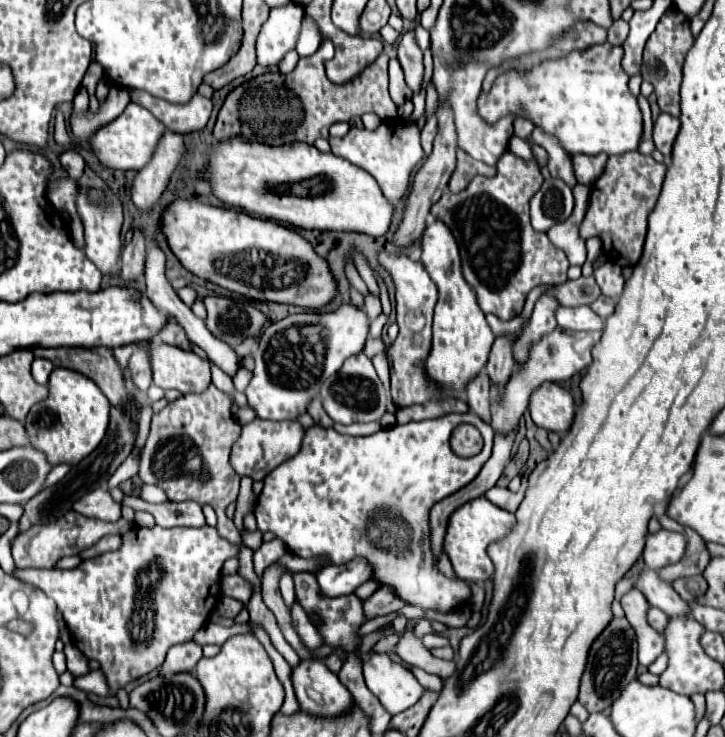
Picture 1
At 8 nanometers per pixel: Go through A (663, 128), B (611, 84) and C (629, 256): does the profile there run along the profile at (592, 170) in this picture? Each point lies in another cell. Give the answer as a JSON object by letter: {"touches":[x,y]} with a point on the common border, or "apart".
{"A":"apart","B":{"touches":[591,154]},"C":{"touches":[602,172]}}

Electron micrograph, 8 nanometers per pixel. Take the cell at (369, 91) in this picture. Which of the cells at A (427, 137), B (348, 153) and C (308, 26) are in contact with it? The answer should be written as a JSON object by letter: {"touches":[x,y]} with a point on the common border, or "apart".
{"A":"apart","B":{"touches":[390,120]},"C":{"touches":[312,54]}}

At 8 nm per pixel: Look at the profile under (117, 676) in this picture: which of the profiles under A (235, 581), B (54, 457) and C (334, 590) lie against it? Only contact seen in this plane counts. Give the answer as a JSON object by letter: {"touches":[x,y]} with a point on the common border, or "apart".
{"A":{"touches":[220,586]},"B":"apart","C":"apart"}

